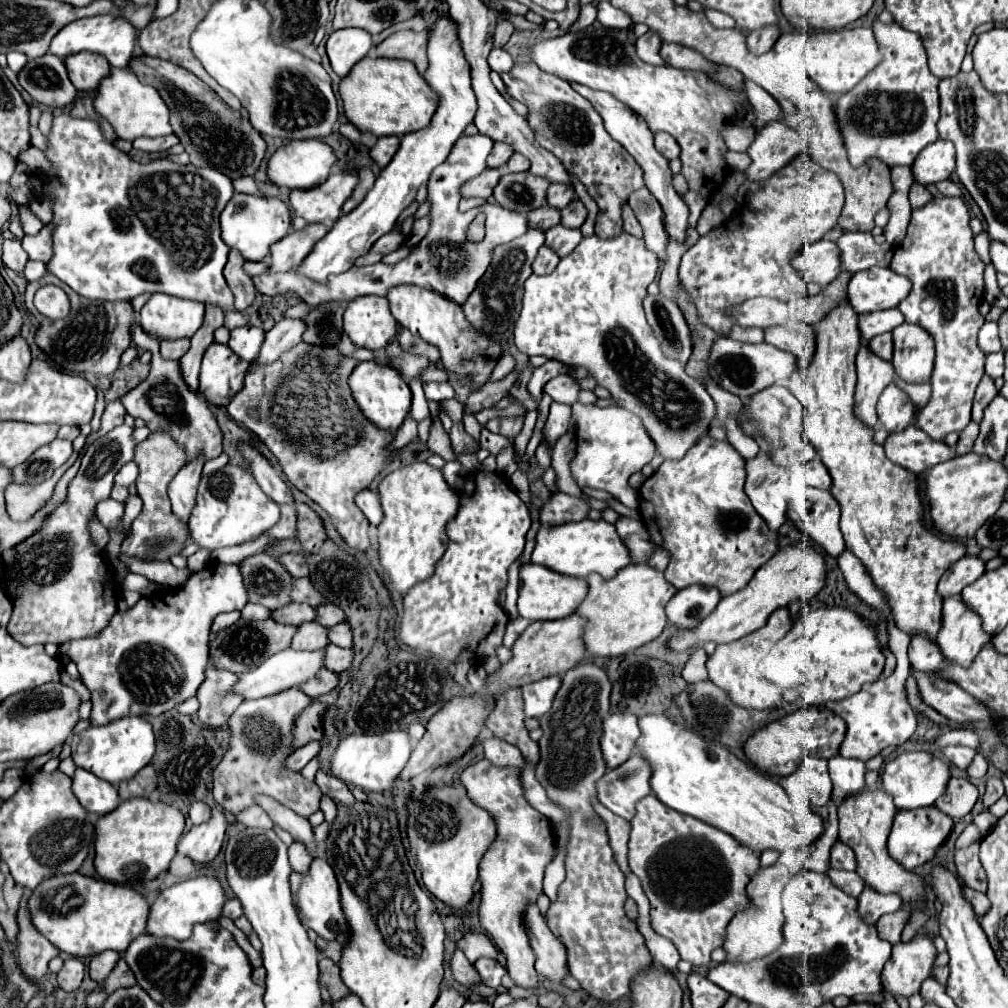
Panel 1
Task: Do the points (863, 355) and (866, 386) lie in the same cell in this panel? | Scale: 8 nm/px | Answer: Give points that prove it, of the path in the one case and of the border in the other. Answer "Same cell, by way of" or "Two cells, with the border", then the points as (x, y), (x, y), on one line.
Same cell, by way of (864, 371)

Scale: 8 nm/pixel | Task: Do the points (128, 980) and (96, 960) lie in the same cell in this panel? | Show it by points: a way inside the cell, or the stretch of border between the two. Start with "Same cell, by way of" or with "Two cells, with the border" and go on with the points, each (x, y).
Two cells, with the border (98, 986), (107, 978), (107, 975), (111, 973), (113, 967), (115, 967), (121, 955)

